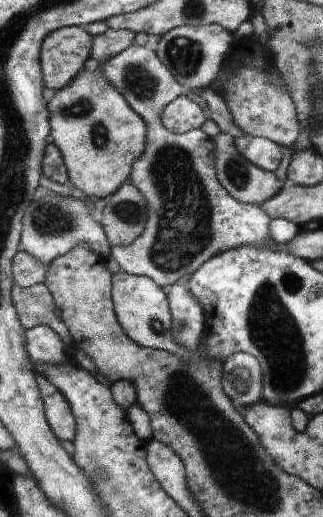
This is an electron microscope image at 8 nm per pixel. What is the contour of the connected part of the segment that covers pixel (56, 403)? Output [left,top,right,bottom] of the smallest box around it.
[37,374,76,442]

